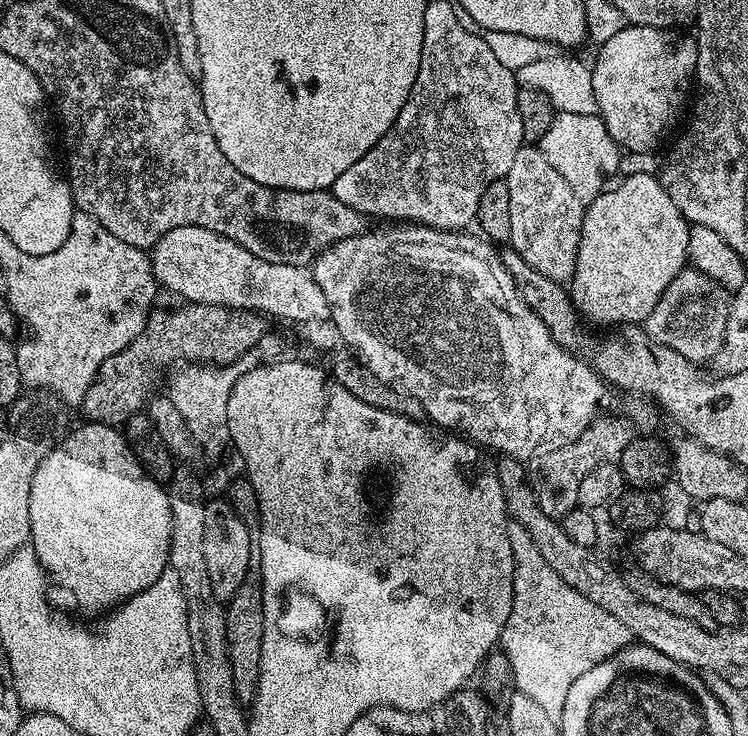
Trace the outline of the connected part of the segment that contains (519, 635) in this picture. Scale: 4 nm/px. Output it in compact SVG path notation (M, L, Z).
M556 580L556 602L552 602L552 608L510 610L510 618L506 618L499 642L513 667L516 691L530 694L530 698L548 708L548 712L562 712L562 706L566 706L566 694L578 677L630 644L622 622L565 585L566 582Z

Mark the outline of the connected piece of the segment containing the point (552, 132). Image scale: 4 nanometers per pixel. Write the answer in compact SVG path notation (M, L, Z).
M557 113L538 146L549 159L550 166L569 183L574 198L583 204L600 195L605 187L604 177L614 176L619 171L621 149L610 137L604 120L598 114Z

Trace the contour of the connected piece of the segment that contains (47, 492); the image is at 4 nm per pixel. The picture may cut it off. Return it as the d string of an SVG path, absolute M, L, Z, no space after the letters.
M91 422L81 423L81 428L73 427L65 435L64 439L53 448L52 452L38 466L34 474L34 482L30 486L30 547L36 552L45 573L52 576L76 599L80 608L88 612L100 612L107 614L120 605L125 604L130 597L154 586L158 578L168 568L168 551L170 550L170 502L165 485L153 476L149 476L144 468L134 458L130 446L126 442L123 431L111 424L94 424Z

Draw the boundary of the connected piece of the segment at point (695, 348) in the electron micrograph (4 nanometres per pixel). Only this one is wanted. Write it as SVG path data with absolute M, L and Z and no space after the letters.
M688 266L666 286L662 298L658 298L658 306L650 310L648 319L642 327L654 342L662 346L670 346L682 358L693 362L711 361L724 341L726 322L728 321L728 302L730 296L719 284Z

